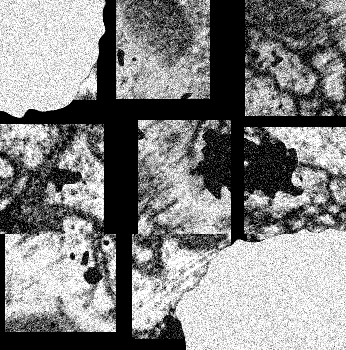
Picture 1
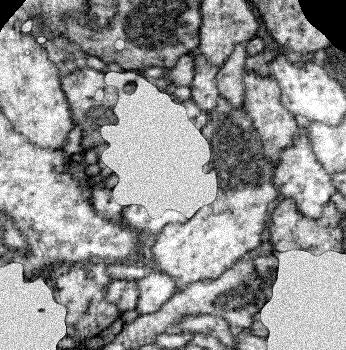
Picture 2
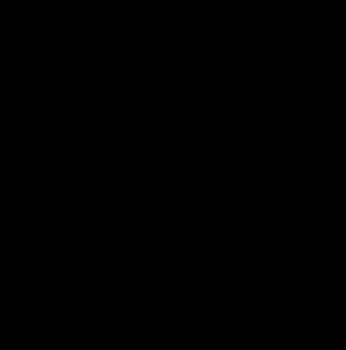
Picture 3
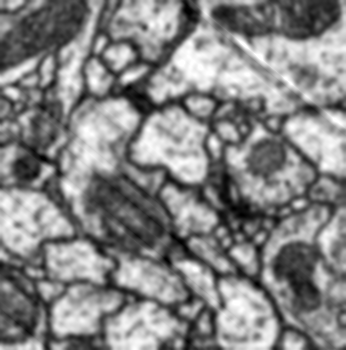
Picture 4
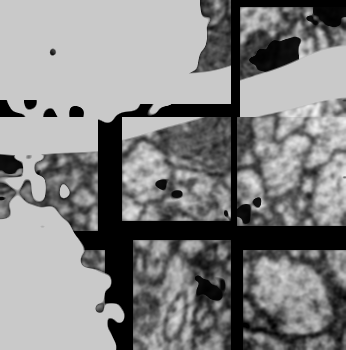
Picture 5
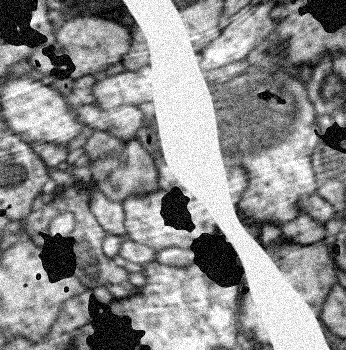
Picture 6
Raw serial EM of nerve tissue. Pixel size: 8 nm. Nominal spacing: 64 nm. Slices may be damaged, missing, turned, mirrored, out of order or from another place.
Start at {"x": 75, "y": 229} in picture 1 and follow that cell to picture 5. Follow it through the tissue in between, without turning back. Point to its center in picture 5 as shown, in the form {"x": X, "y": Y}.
{"x": 81, "y": 198}

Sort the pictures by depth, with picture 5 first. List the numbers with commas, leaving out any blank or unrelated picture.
5, 6, 4, 2, 1

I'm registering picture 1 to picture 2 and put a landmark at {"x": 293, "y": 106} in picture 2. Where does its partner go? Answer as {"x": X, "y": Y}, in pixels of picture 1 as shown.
{"x": 265, "y": 80}

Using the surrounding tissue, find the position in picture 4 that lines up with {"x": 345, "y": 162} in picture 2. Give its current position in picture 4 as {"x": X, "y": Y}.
{"x": 66, "y": 298}

